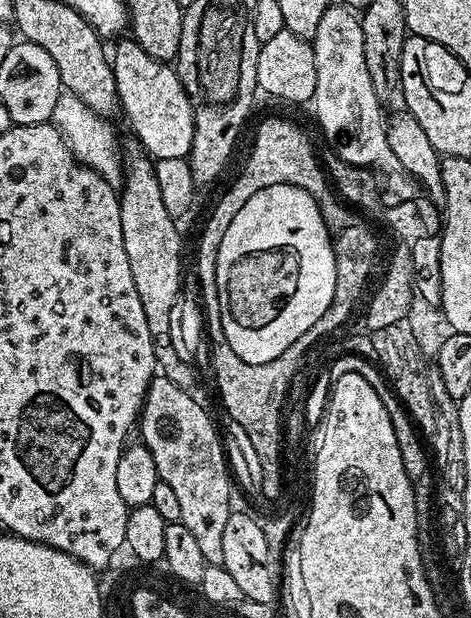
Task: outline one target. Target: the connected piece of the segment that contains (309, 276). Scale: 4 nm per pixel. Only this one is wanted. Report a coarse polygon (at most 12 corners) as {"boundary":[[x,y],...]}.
{"boundary":[[261,188],[220,238],[228,346],[267,364],[336,294],[315,193]]}

